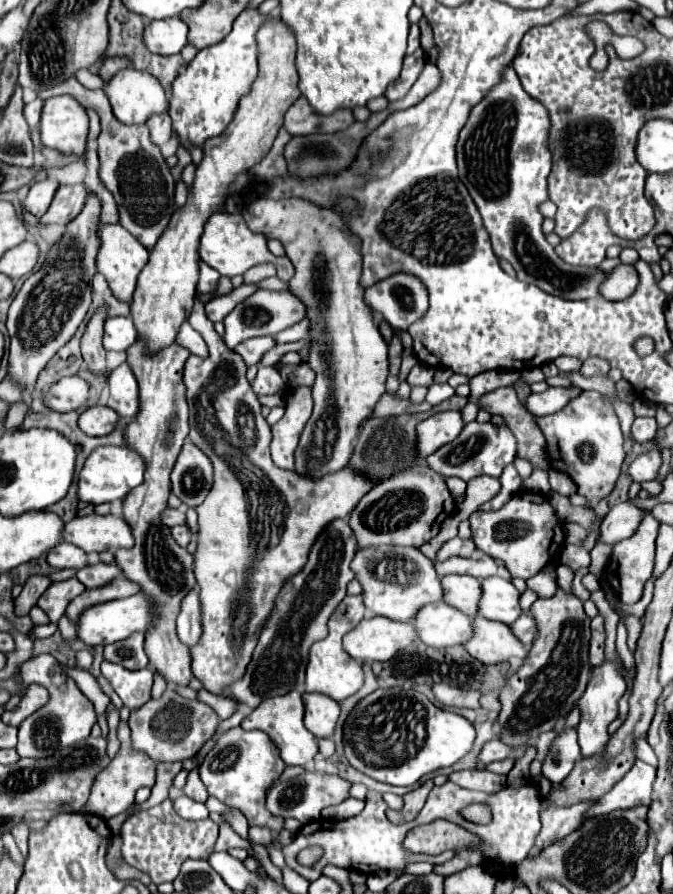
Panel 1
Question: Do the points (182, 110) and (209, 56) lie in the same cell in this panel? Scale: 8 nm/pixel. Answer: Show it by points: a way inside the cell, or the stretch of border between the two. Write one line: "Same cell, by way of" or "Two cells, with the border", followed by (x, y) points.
Same cell, by way of (207, 93)

